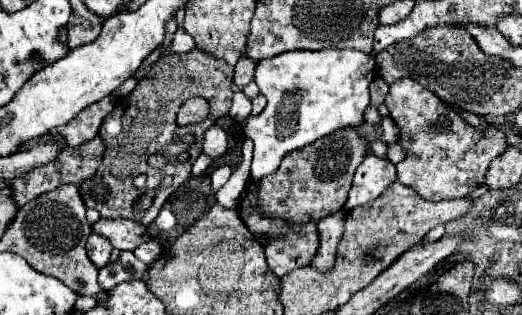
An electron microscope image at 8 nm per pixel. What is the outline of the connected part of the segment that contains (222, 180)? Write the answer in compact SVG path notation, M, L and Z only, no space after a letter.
M220 166L218 170L212 172L210 178L212 178L212 188L214 188L214 192L218 192L218 190L228 182L230 174L232 174L232 168L230 168L230 166Z

